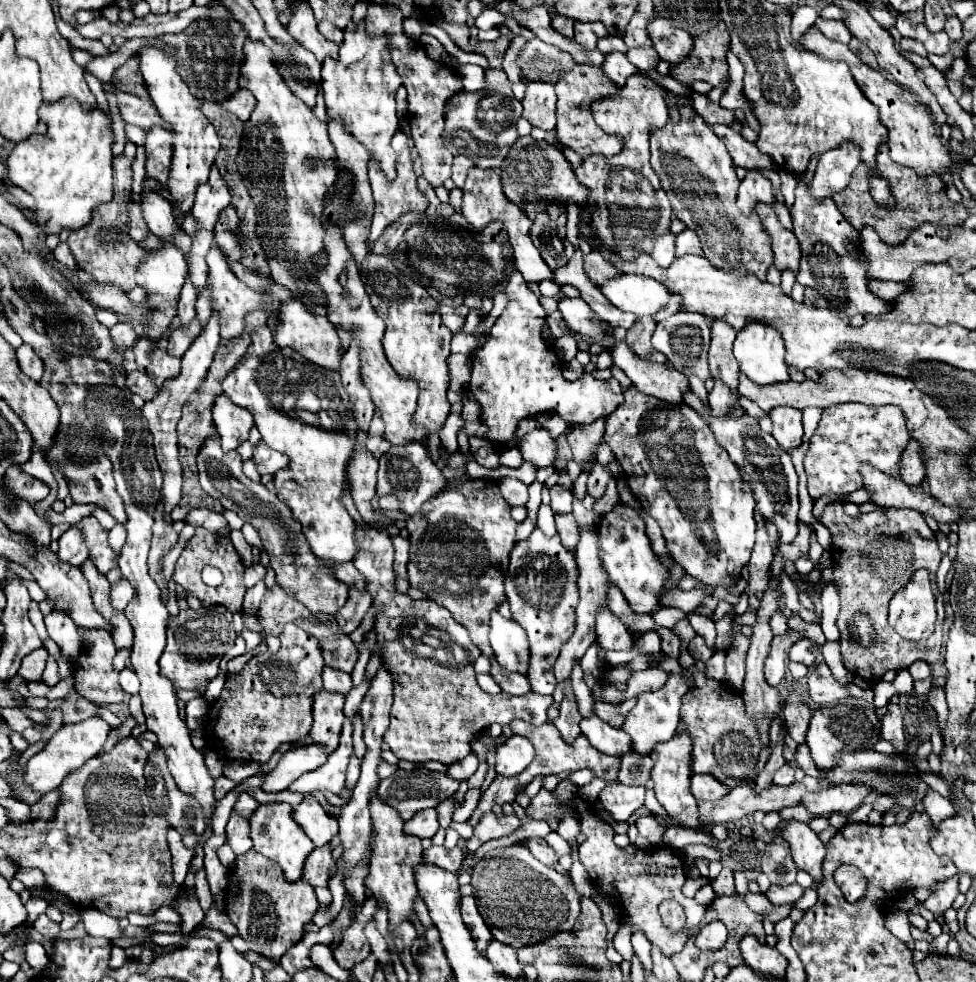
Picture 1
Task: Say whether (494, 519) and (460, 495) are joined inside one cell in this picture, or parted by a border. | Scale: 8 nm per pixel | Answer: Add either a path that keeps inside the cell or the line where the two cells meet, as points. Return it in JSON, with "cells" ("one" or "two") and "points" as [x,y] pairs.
{"cells":"one","points":[[468,510]]}

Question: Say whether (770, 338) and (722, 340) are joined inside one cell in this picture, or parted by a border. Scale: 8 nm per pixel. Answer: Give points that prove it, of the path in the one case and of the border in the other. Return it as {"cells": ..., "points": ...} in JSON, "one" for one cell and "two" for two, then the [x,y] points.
{"cells":"two","points":[[737,332],[736,340],[733,344],[733,354],[735,360],[738,362],[740,373]]}

